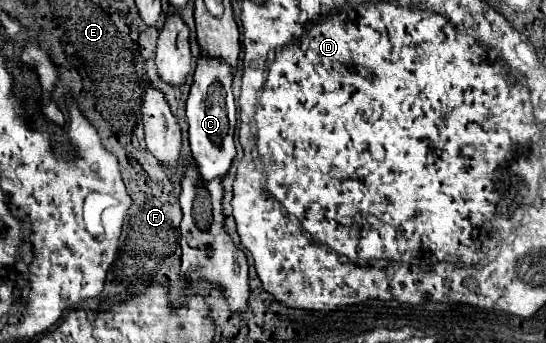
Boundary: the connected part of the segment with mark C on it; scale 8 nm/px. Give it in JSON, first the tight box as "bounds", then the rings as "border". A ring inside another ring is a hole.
{"bounds":[186,53,236,181],"border":[[[200,53],[198,65],[192,77],[190,95],[186,101],[186,119],[190,123],[190,147],[198,163],[200,175],[204,181],[214,177],[224,177],[236,155],[234,149],[234,125],[236,125],[236,103],[232,95],[232,67],[220,63],[218,59],[208,59]]]}

